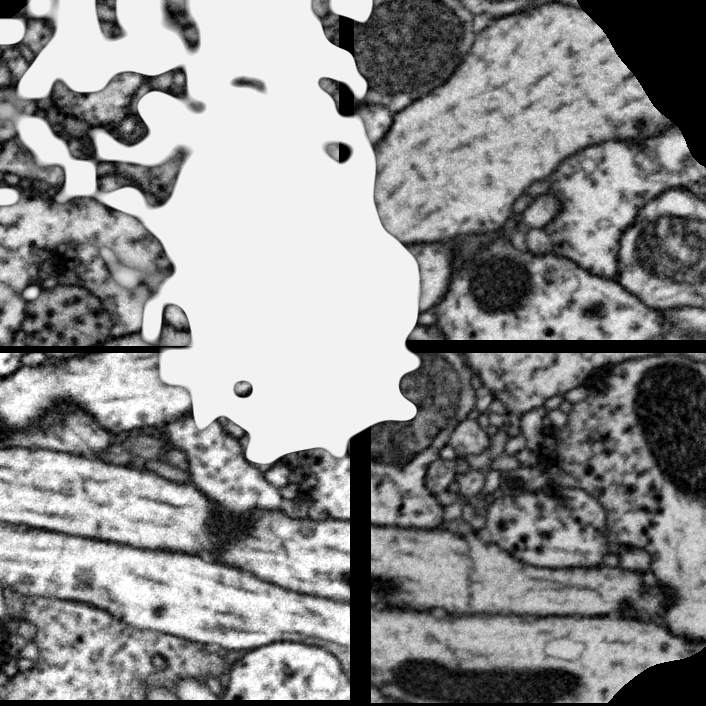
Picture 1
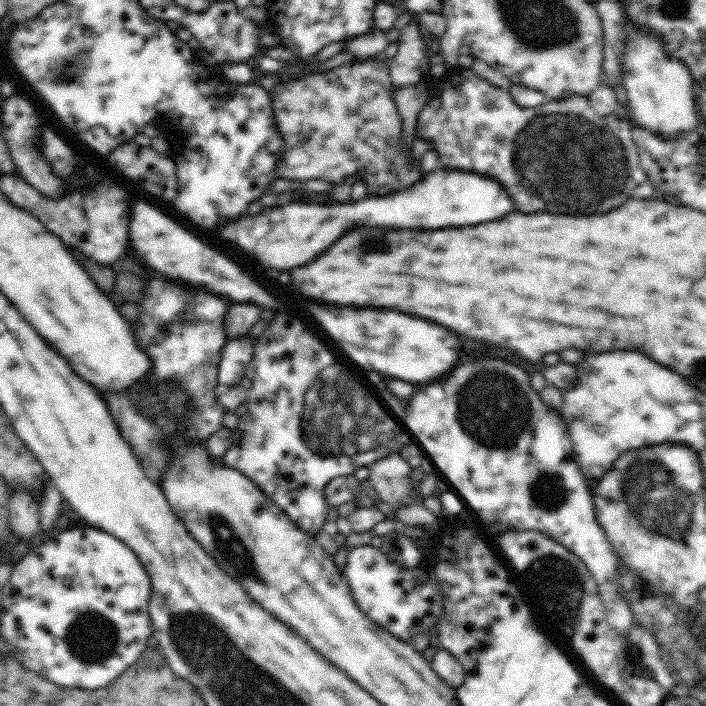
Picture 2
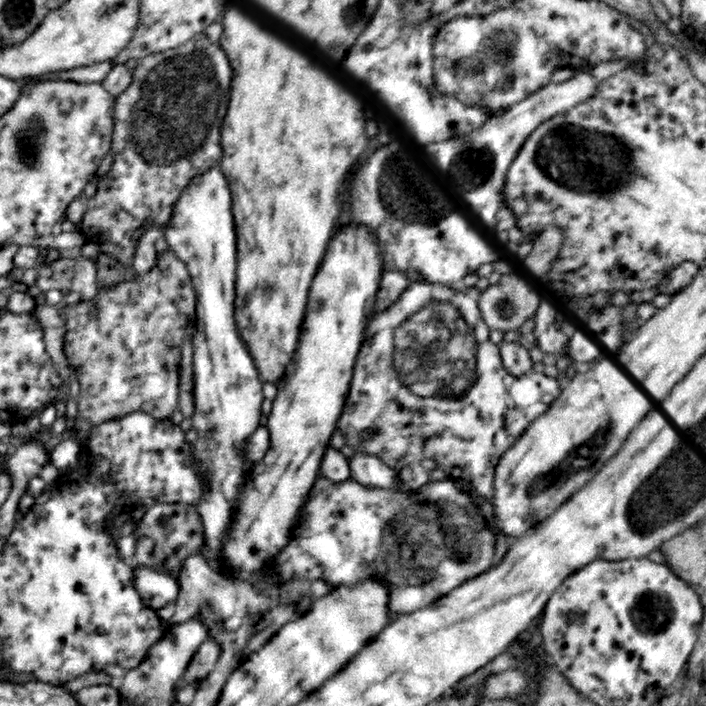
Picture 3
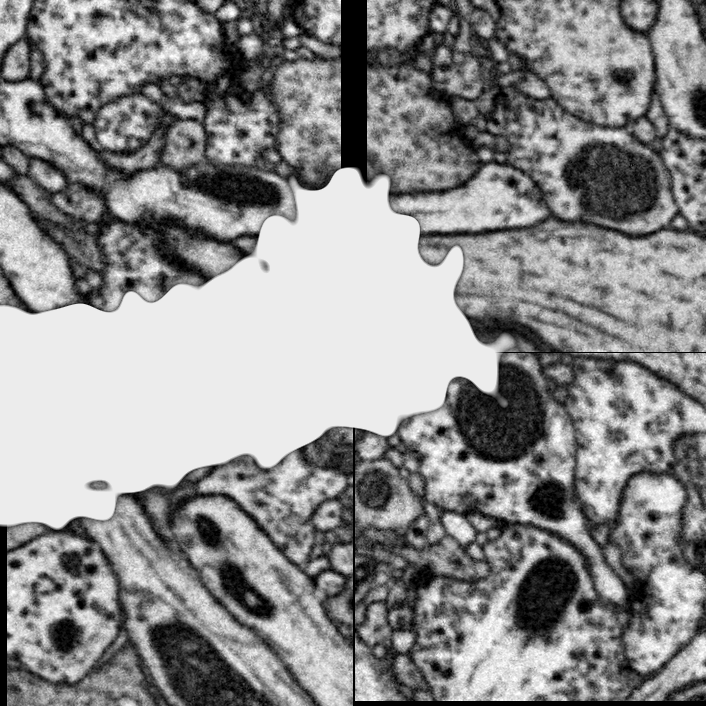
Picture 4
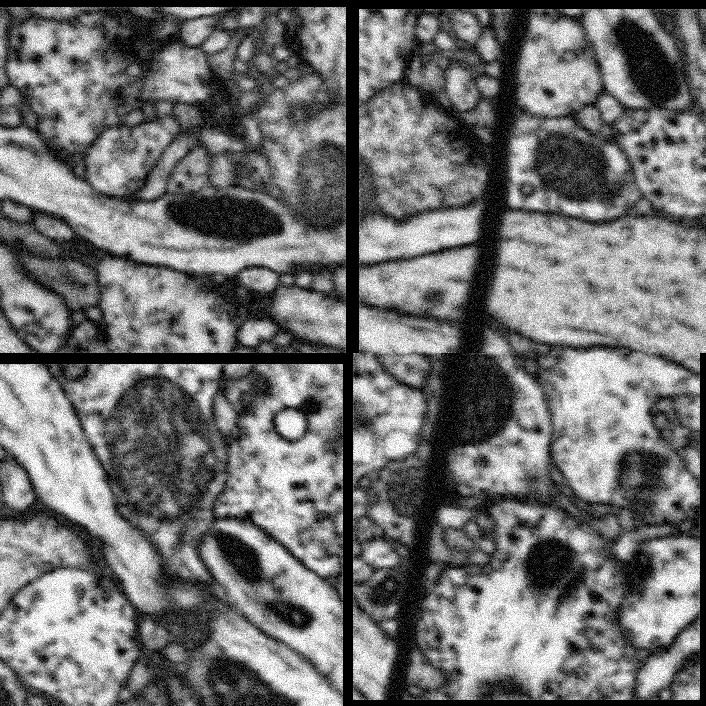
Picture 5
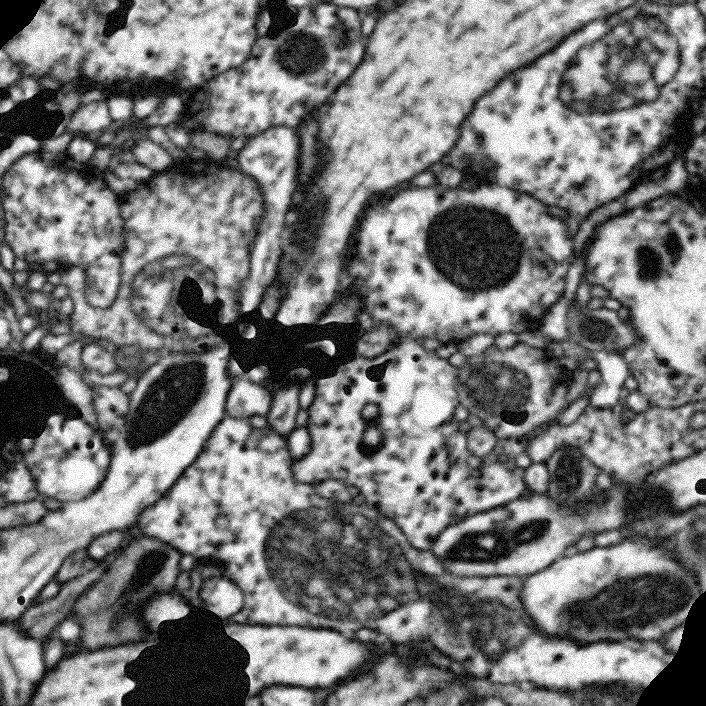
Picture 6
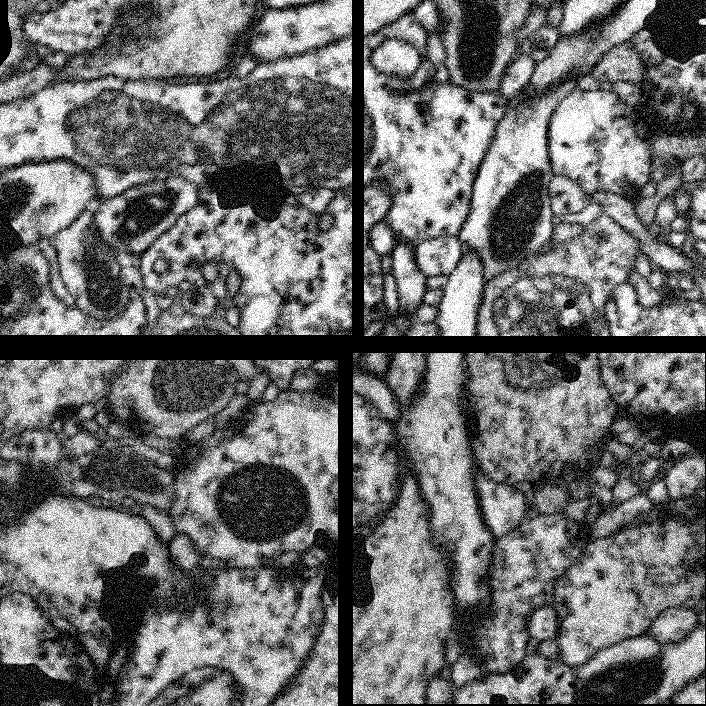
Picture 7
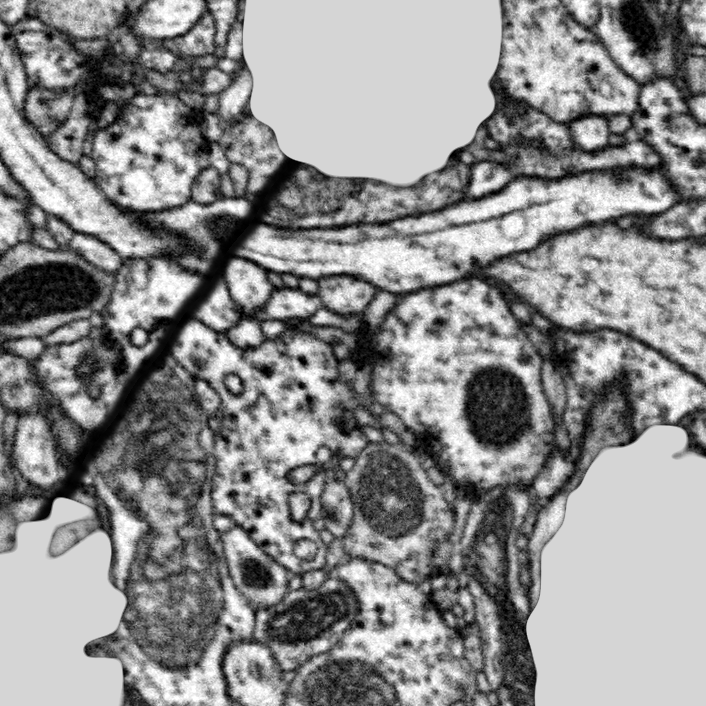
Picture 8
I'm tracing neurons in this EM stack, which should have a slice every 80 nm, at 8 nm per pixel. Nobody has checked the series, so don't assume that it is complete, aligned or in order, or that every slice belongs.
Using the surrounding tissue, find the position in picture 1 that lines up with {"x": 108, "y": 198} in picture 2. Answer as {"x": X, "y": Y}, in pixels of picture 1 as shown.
{"x": 59, "y": 396}

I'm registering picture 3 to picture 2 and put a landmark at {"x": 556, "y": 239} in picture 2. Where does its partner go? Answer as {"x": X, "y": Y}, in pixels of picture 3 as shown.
{"x": 250, "y": 120}

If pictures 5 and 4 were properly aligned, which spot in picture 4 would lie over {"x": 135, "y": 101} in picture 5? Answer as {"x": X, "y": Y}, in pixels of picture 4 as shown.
{"x": 145, "y": 65}

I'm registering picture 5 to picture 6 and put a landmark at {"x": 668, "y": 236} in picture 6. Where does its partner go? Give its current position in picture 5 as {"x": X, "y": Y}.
{"x": 585, "y": 565}

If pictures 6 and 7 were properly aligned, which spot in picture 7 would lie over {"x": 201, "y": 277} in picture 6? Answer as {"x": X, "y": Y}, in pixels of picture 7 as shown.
{"x": 521, "y": 365}

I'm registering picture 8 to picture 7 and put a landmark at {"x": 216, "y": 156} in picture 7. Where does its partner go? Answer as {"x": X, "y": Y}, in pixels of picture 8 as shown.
{"x": 182, "y": 501}

